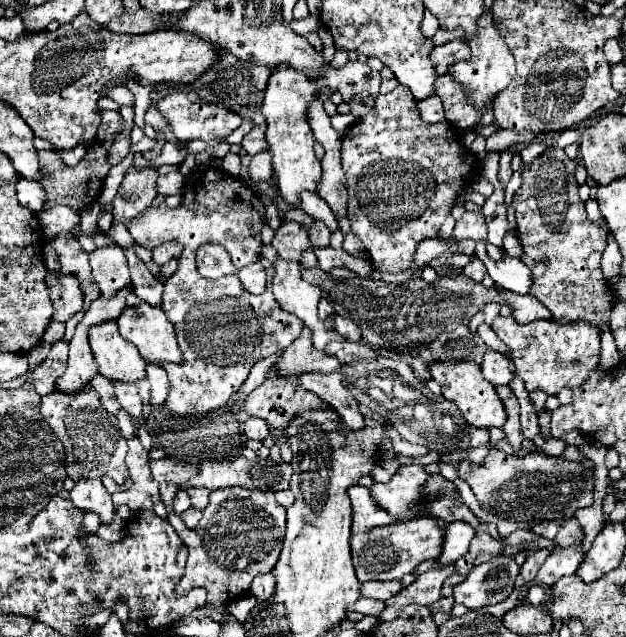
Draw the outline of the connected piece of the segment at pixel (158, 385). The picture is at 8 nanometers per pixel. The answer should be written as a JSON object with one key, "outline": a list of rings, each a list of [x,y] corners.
{"outline":[[[155,363],[147,365],[147,379],[151,383],[151,399],[149,399],[149,403],[151,405],[163,403],[167,399],[167,391],[169,391],[169,379],[167,379],[165,369],[155,365]]]}

